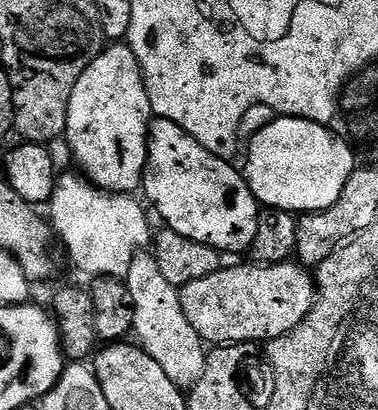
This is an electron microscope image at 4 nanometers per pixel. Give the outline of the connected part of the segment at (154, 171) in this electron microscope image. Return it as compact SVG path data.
M152 118L147 137L147 167L143 171L142 194L147 194L146 202L155 206L155 211L164 219L166 230L181 233L181 237L189 237L189 241L201 241L201 245L209 245L215 251L250 252L253 241L257 237L260 204L247 183L244 172L235 168L234 162L217 157L205 149L205 145L193 138L181 125L173 125L173 121Z

